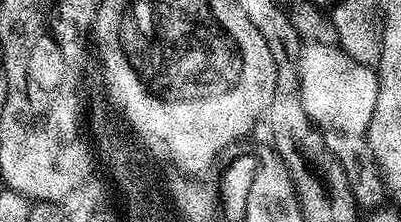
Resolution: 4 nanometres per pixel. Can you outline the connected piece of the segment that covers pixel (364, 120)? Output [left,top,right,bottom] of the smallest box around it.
[297,42,377,135]

